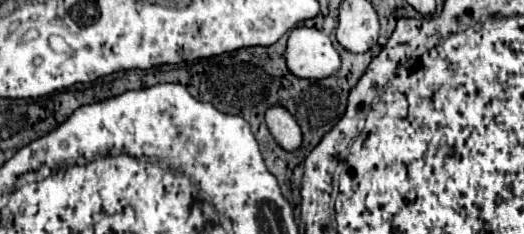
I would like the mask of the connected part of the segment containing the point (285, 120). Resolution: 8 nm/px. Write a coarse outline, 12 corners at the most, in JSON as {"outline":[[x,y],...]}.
{"outline":[[267,108],[265,122],[285,150],[299,148],[301,128],[287,108]]}

